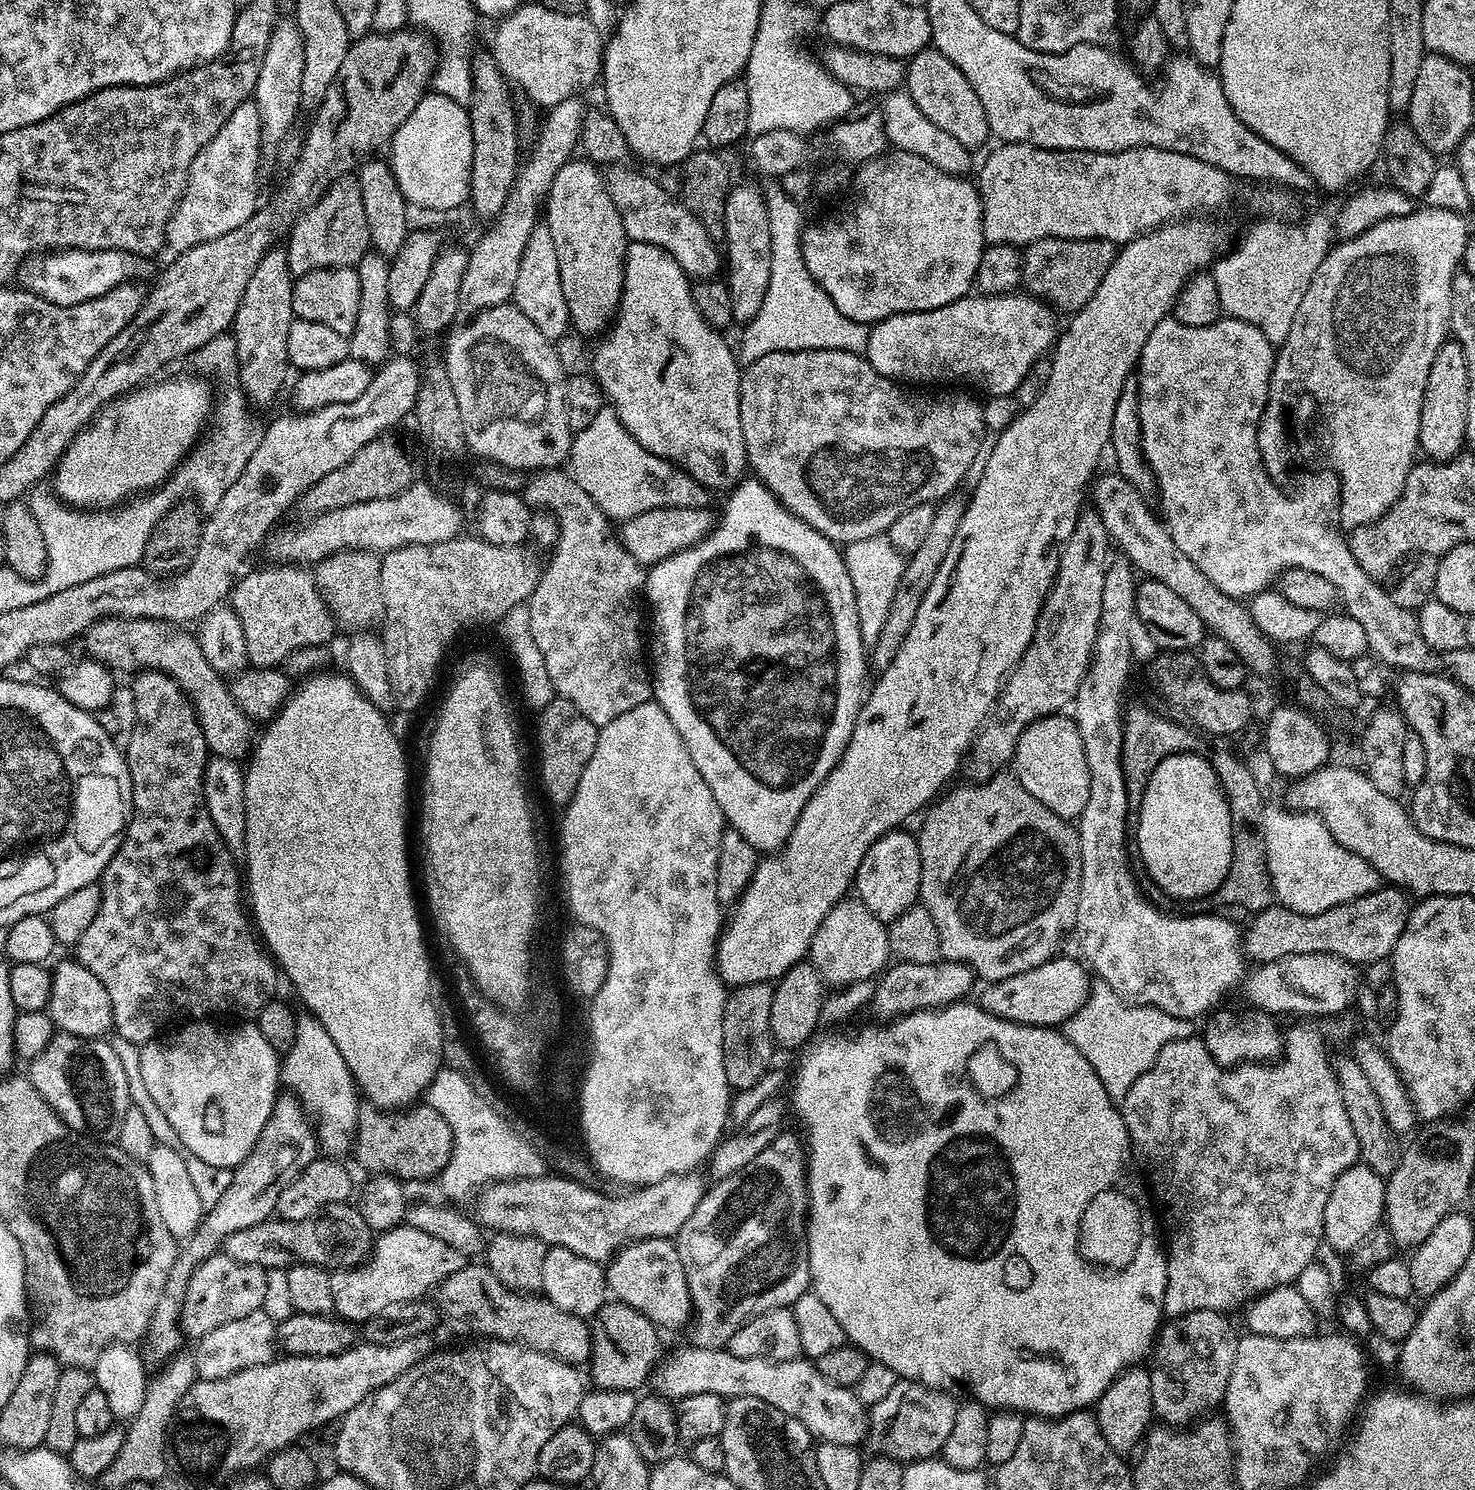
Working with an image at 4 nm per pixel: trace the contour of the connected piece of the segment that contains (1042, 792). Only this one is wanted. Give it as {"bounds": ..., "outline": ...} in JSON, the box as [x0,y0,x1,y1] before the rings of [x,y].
{"bounds":[1014,714,1090,822],"outline":[[[1068,714],[1043,716],[1035,720],[1018,738],[1014,757],[1014,775],[1042,806],[1054,810],[1056,816],[1069,822],[1079,821],[1090,799],[1090,770],[1086,766],[1086,750],[1075,719]]]}

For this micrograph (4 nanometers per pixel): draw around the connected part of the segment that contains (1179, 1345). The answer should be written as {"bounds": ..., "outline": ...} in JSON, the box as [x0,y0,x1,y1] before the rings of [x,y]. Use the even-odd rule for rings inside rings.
{"bounds":[1150,1310,1238,1426],"outline":[[[1194,1310],[1190,1314],[1182,1314],[1165,1319],[1156,1334],[1156,1342],[1150,1353],[1150,1394],[1152,1410],[1160,1416],[1165,1425],[1188,1426],[1201,1418],[1207,1417],[1211,1408],[1219,1409],[1224,1402],[1226,1386],[1230,1382],[1230,1370],[1236,1353],[1238,1332],[1232,1329],[1229,1317],[1214,1310]]]}

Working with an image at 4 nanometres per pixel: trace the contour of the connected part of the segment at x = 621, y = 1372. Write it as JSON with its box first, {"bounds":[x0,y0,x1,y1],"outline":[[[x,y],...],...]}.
{"bounds":[590,1298,662,1392],"outline":[[[612,1298],[591,1317],[590,1327],[592,1329],[590,1380],[595,1387],[636,1392],[643,1384],[649,1383],[650,1375],[661,1359],[662,1351],[660,1352],[661,1333],[656,1325],[650,1322],[650,1318],[646,1318],[646,1314]]]}

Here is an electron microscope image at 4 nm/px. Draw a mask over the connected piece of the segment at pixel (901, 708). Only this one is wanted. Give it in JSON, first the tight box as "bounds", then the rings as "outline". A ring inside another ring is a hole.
{"bounds":[716,214,1229,985],"outline":[[[1204,214],[1177,218],[1160,225],[1159,228],[1153,228],[1150,232],[1136,236],[1129,244],[1123,245],[1117,251],[1116,261],[1112,263],[1110,270],[1106,270],[1106,278],[1102,278],[1098,290],[1094,290],[1094,298],[1090,298],[1086,306],[1079,308],[1069,319],[1072,321],[1069,322],[1068,329],[1065,332],[1063,329],[1059,333],[1050,356],[1050,378],[1046,390],[1042,390],[1042,394],[1034,398],[1032,405],[1017,414],[1013,421],[1005,429],[1000,430],[995,437],[990,462],[986,462],[986,470],[982,470],[982,478],[975,481],[973,488],[976,489],[972,492],[972,500],[970,496],[965,503],[958,534],[954,534],[954,542],[950,544],[942,568],[938,570],[938,574],[934,574],[934,582],[930,582],[930,590],[926,590],[926,598],[922,598],[922,606],[918,606],[918,615],[914,618],[914,626],[910,626],[910,634],[906,634],[906,642],[902,642],[902,650],[898,650],[894,662],[890,662],[890,666],[886,666],[886,670],[875,677],[876,685],[873,688],[871,685],[870,691],[865,695],[858,718],[854,722],[854,730],[850,734],[850,742],[842,758],[836,763],[834,770],[830,770],[828,777],[820,783],[818,790],[814,790],[810,802],[806,802],[783,848],[775,854],[765,855],[757,863],[754,878],[750,878],[746,890],[735,901],[731,909],[732,917],[729,920],[727,917],[726,927],[721,931],[720,941],[716,944],[716,970],[725,985],[775,982],[785,976],[795,964],[801,963],[809,955],[814,934],[818,926],[822,926],[822,918],[826,918],[826,914],[830,914],[832,907],[849,895],[856,879],[858,866],[862,866],[862,858],[866,858],[866,850],[870,850],[870,846],[874,846],[878,838],[899,829],[903,825],[900,823],[910,819],[916,811],[919,813],[927,809],[941,795],[942,789],[949,783],[947,780],[959,768],[961,771],[966,760],[965,753],[971,749],[976,733],[984,727],[988,717],[991,716],[1008,673],[1015,668],[1024,651],[1030,646],[1038,622],[1038,614],[1056,577],[1060,551],[1066,538],[1070,538],[1070,530],[1074,530],[1080,513],[1085,507],[1086,493],[1093,483],[1094,473],[1097,471],[1095,468],[1100,464],[1100,455],[1103,452],[1105,455],[1109,447],[1110,422],[1114,422],[1114,406],[1118,403],[1118,394],[1122,394],[1122,386],[1126,386],[1128,379],[1135,373],[1140,362],[1142,346],[1146,346],[1146,338],[1150,338],[1150,333],[1153,332],[1154,326],[1158,326],[1158,322],[1169,319],[1170,313],[1175,309],[1178,294],[1182,286],[1186,286],[1190,277],[1195,276],[1197,272],[1211,269],[1217,259],[1228,252],[1229,248],[1227,226],[1219,224],[1216,218],[1209,218]]]}

